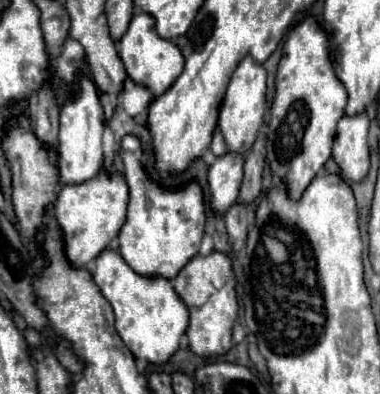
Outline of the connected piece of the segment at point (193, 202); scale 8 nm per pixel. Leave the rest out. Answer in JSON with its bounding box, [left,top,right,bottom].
[119,135,205,279]

